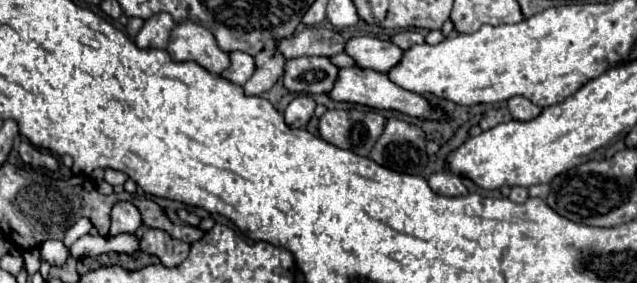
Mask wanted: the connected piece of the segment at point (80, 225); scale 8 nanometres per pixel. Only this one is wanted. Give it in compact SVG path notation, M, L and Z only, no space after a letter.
M81 218L81 220L77 220L69 230L67 230L67 234L65 234L65 246L71 246L77 238L81 238L81 236L85 236L85 234L89 234L89 230L93 228L93 224L91 224L91 220L89 218Z

